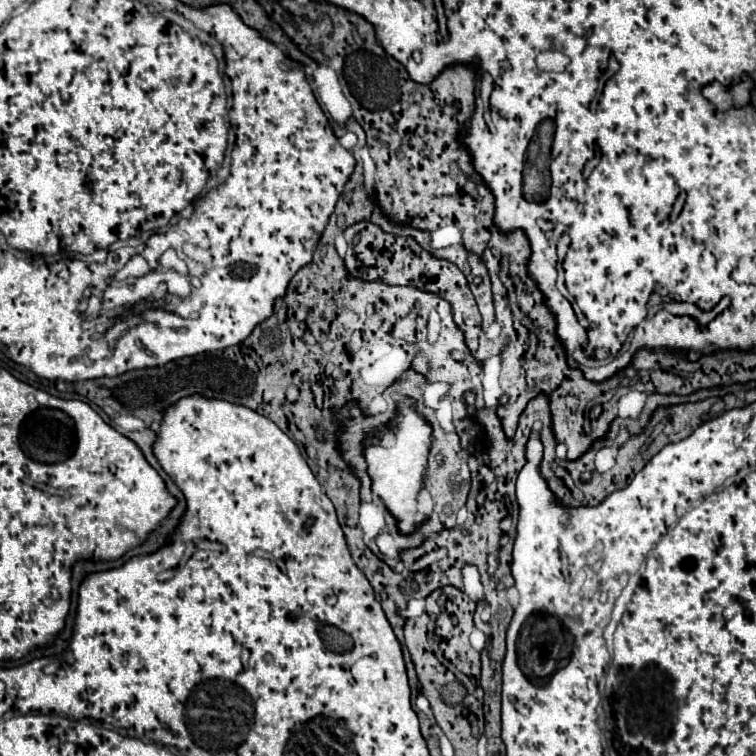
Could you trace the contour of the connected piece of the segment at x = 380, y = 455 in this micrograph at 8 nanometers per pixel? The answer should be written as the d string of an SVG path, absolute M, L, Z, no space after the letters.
M410 401L400 403L398 411L400 411L400 421L396 425L396 445L390 449L384 449L380 447L378 439L370 439L366 441L364 455L368 461L368 473L372 477L372 491L382 497L388 511L398 519L400 533L412 533L426 519L426 515L420 515L416 509L416 497L424 481L424 469L426 469L432 429L412 409Z

